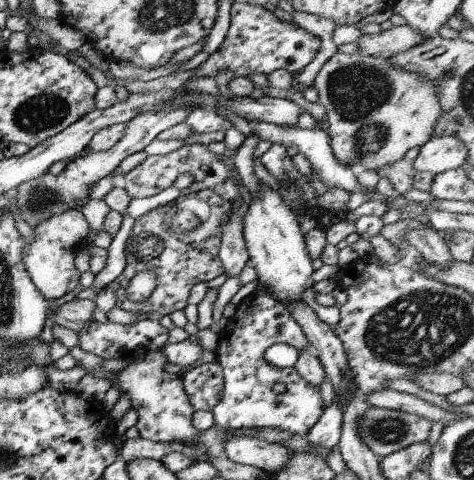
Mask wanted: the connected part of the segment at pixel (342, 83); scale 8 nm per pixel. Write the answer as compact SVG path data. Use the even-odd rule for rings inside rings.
M336 51L323 65L320 70L315 74L312 87L317 91L317 103L323 105L325 108L325 114L327 116L327 131L326 133L330 138L330 147L332 155L336 158L337 162L345 164L353 169L359 170L378 170L389 163L402 159L403 155L409 148L417 148L424 142L427 142L434 134L434 126L438 121L441 114L440 102L438 101L438 90L433 81L430 81L429 77L422 79L419 73L412 73L411 71L403 70L401 67L394 67L390 63L390 58L384 55L362 55L360 52L354 52L352 54L342 53Z

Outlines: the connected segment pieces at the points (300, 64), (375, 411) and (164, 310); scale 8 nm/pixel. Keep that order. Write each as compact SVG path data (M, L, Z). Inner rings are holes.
M234 2L230 6L229 27L223 41L207 60L196 66L192 77L214 77L219 70L231 70L234 72L233 77L246 77L252 72L266 76L277 68L283 68L289 74L301 72L317 54L319 43L319 37L292 22L277 19L265 7L253 3Z
M369 405L356 420L359 438L371 452L383 458L411 443L427 439L430 420L402 410Z
M203 188L199 192L199 196L207 196L209 204L205 200L195 200L195 198L191 198L191 202L189 202L189 198L177 198L177 200L157 206L133 221L129 238L125 242L126 263L122 274L107 285L115 295L117 308L136 314L155 312L163 317L174 310L184 308L190 288L194 284L205 283L208 280L213 280L215 276L223 274L222 262L218 257L220 224L228 219L231 204L210 188ZM197 202L199 202L199 214L203 214L205 208L207 208L207 214L211 214L207 220L199 222L193 218L191 225L195 230L189 230L189 228L181 230L179 224L173 224L177 210L183 210L183 206L195 206ZM144 270L152 270L155 273L156 287L147 300L140 303L130 302L124 293L127 281L136 272Z

